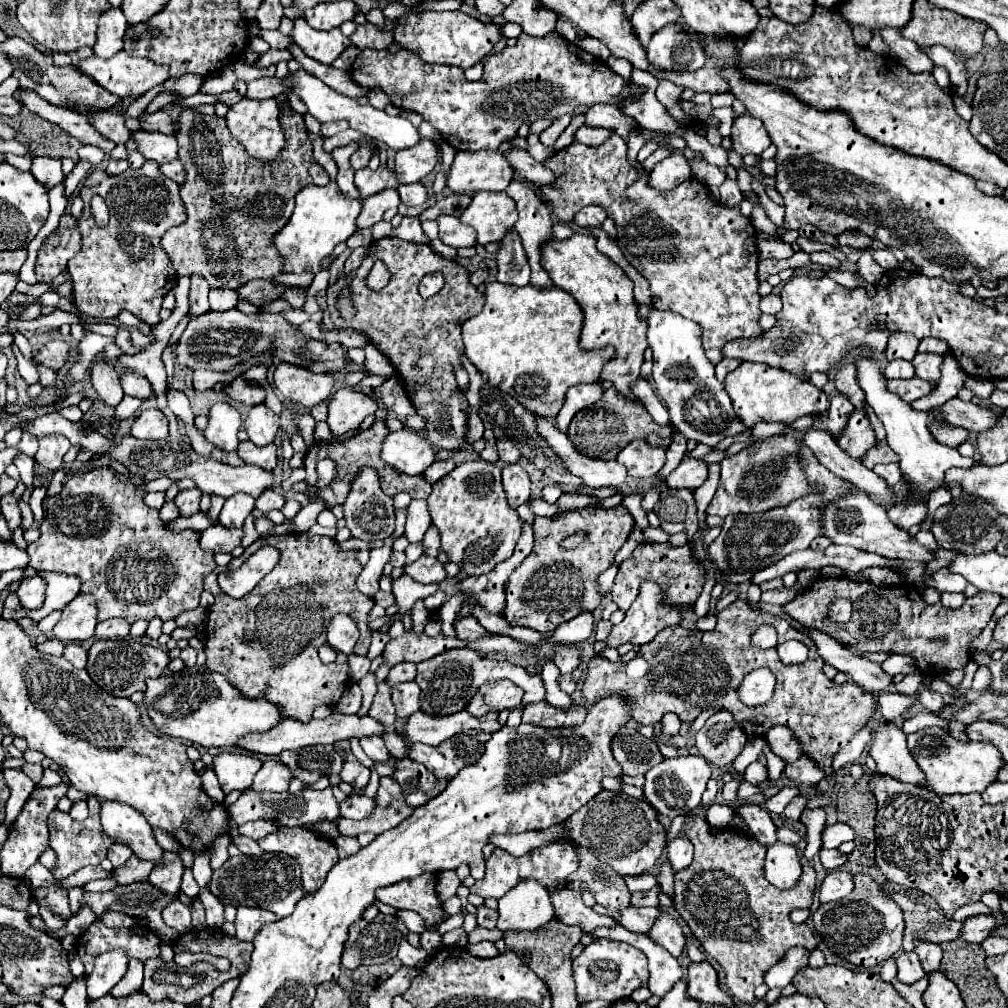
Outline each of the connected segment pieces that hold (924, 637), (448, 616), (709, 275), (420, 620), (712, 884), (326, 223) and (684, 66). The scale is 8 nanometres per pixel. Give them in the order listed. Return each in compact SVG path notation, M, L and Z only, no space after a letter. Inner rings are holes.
M824 577L818 581L818 587L804 589L792 601L784 603L782 611L800 625L822 631L858 653L890 651L910 655L924 675L940 675L950 669L966 667L966 661L970 659L970 641L986 627L1000 601L1002 597L998 599L994 593L978 593L976 597L968 597L960 609L946 609L940 603L924 603L922 595L908 585L876 587L846 577ZM840 597L850 599L854 607L848 623L828 621L828 605Z
M460 592L455 593L440 608L439 615L442 619L442 633L447 636L456 636L454 630L455 615L462 605L463 597Z
M612 135L612 137L610 137L606 143L602 143L600 147L588 147L588 145L582 145L582 143L576 143L576 141L574 141L570 147L566 147L566 149L558 151L556 155L548 157L548 159L544 161L544 165L554 171L554 177L556 177L556 179L554 179L552 185L540 187L538 191L540 191L540 195L552 205L554 215L556 215L562 223L570 223L570 221L574 219L574 215L576 215L582 207L586 207L586 205L598 205L598 207L602 207L602 209L608 213L608 217L614 219L614 223L616 223L616 231L618 231L616 243L620 245L624 257L628 259L628 263L630 263L634 269L638 269L638 273L642 273L642 275L648 279L650 291L652 291L652 303L654 303L658 309L670 309L670 311L680 313L682 317L692 319L692 321L696 321L698 325L702 325L702 345L704 345L704 351L706 351L706 357L710 359L710 363L714 363L714 365L720 363L720 359L722 359L720 349L724 347L724 343L734 341L734 339L738 339L738 337L756 337L756 335L762 333L762 329L760 329L760 325L758 325L758 319L760 319L760 307L758 307L760 295L756 293L756 289L758 289L758 279L756 279L756 265L758 265L756 231L754 231L752 221L740 215L740 209L738 209L738 207L726 207L726 205L722 205L722 203L712 203L712 199L710 199L710 195L708 195L708 187L704 187L698 179L684 181L684 183L680 185L680 191L658 193L658 191L650 189L650 187L648 187L648 175L644 175L642 167L640 167L640 169L632 169L632 167L628 165L628 159L626 159L626 143L624 143L618 135Z
M424 599L416 601L416 605L412 605L410 617L412 617L412 631L414 633L422 633L424 627L426 627L426 623L428 623L428 611L424 607Z
M690 817L684 825L688 839L694 845L694 861L688 869L674 875L676 893L674 893L674 909L688 923L696 939L702 943L704 951L714 957L724 969L726 991L742 1005L754 1001L754 987L762 985L764 973L784 957L784 953L792 947L804 947L808 951L816 949L814 931L804 923L792 923L790 911L796 907L810 907L816 889L816 871L810 865L804 865L802 879L796 887L788 891L780 891L764 879L764 853L766 847L760 845L754 837L748 837L740 831L726 829L710 829L704 817Z
M330 181L324 187L308 185L300 189L300 193L296 193L296 207L288 219L288 225L284 225L284 231L276 233L274 237L274 245L282 257L284 273L318 273L320 261L330 255L338 243L346 241L356 231L356 217L360 209L360 201L344 195L336 181Z
M678 23L656 31L646 49L646 55L654 69L666 73L694 73L702 69L708 59L702 45L692 39Z

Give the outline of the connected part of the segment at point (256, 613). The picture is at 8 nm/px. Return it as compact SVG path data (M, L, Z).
M278 535L284 537L280 541L280 551L284 555L276 563L276 567L252 589L252 593L244 595L242 599L234 599L226 595L218 583L216 583L216 571L212 571L204 579L204 589L208 589L214 595L214 605L208 609L208 623L206 623L206 667L212 671L222 673L228 677L228 681L240 689L246 697L266 697L268 701L274 701L282 707L286 717L298 719L298 721L310 721L312 711L320 705L336 705L342 697L346 685L348 685L348 655L338 653L336 661L330 665L322 665L318 659L318 647L326 643L326 625L332 615L346 613L350 615L358 629L360 629L360 641L354 649L356 655L366 655L370 647L370 629L366 623L366 615L374 605L374 599L368 595L362 595L356 589L356 577L362 571L362 565L358 561L356 549L342 549L338 541L330 537L306 537L306 535Z

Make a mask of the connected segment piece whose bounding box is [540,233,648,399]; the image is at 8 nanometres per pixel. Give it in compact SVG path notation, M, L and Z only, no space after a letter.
M574 233L566 241L552 239L548 245L542 247L542 261L544 269L548 271L554 285L566 293L570 293L582 313L584 313L584 327L580 333L580 347L582 349L602 349L614 347L616 355L604 365L600 379L610 381L616 391L628 399L636 399L632 387L640 377L640 367L644 363L646 343L646 321L638 315L636 299L632 297L632 281L624 275L624 271L608 261L598 249L596 239L586 233Z

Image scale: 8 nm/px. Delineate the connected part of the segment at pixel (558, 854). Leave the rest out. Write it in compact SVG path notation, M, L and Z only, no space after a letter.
M552 843L546 845L542 849L534 849L528 855L522 857L512 857L510 853L502 851L502 849L494 849L494 853L490 855L490 859L486 861L486 875L482 881L474 883L470 887L472 893L480 895L480 897L496 897L500 899L502 895L506 895L510 889L514 889L520 881L526 879L536 879L540 885L544 885L550 891L560 891L564 881L578 869L578 857L576 857L576 849L570 843Z

